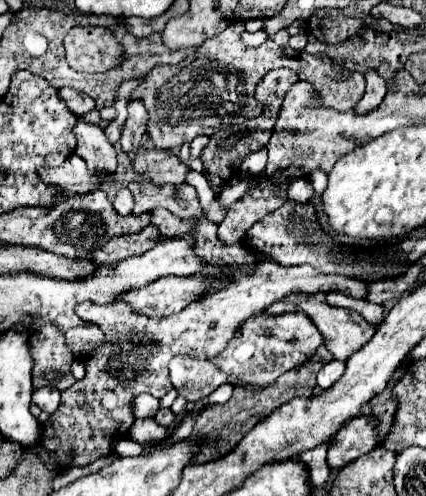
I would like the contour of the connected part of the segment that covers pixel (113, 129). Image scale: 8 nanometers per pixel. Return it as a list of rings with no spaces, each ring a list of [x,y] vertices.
[[[116,116],[116,118],[104,128],[104,132],[106,132],[106,136],[110,136],[110,142],[112,142],[112,144],[118,142],[118,138],[120,138],[120,130],[122,130],[124,122],[126,122],[126,120],[120,120],[120,118]]]

